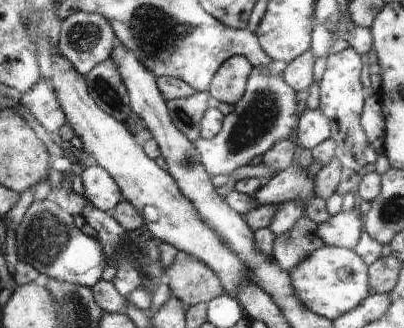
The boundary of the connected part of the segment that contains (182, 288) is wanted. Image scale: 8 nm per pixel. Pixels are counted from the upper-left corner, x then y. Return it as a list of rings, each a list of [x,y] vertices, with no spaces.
[[[179,251],[167,274],[172,293],[189,308],[225,294],[224,285],[213,269],[188,252]]]

